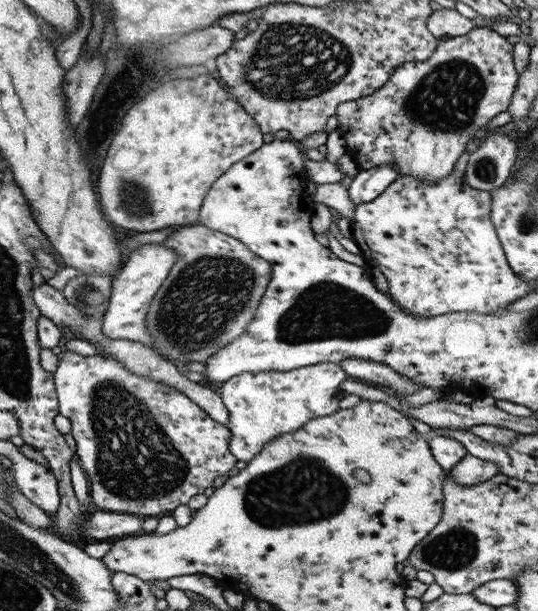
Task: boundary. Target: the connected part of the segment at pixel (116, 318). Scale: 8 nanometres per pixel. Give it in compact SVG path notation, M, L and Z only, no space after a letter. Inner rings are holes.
M162 243L138 245L131 251L128 260L121 265L119 272L111 280L108 308L101 320L102 334L111 340L130 340L154 348L154 341L144 327L144 320L152 298L164 283L172 265L174 265L174 249Z

